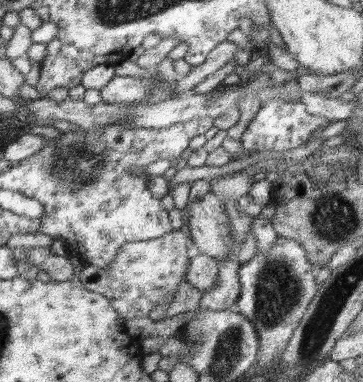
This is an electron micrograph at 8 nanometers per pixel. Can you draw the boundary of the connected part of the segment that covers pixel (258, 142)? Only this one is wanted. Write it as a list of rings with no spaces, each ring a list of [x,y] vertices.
[[[274,98],[274,100],[264,100],[261,102],[258,114],[252,118],[252,122],[248,124],[240,145],[248,152],[283,152],[298,148],[302,144],[307,143],[313,133],[320,132],[322,127],[328,127],[330,121],[322,117],[314,117],[310,115],[302,102],[294,102],[288,98]]]

